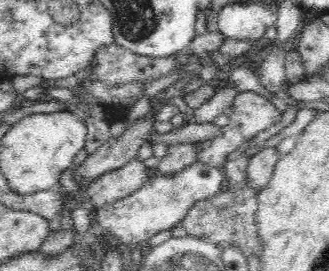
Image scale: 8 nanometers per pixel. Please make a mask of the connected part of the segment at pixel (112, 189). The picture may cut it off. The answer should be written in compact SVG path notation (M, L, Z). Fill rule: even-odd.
M136 158L117 170L102 174L87 190L91 204L97 209L128 197L139 190L150 179L152 173L143 161Z

